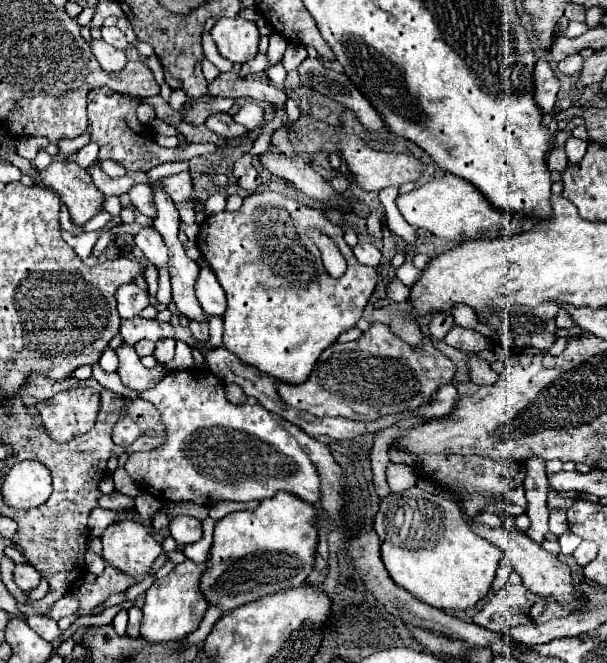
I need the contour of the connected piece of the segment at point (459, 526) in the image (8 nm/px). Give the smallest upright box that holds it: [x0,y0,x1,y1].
[374,487,502,609]

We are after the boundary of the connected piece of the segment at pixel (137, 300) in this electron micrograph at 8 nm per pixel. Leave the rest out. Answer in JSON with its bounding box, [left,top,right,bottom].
[116,283,150,319]

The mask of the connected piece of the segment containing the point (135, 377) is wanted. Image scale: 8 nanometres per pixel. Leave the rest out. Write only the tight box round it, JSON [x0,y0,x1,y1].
[116,345,166,391]

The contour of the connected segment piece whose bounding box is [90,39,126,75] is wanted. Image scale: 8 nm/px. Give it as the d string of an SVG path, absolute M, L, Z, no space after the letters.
M90 39L90 49L94 53L94 57L98 59L98 63L108 69L108 73L118 73L124 65L126 65L126 55L124 51L112 49L112 45L104 43L102 39Z

